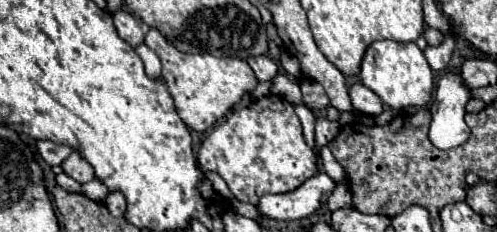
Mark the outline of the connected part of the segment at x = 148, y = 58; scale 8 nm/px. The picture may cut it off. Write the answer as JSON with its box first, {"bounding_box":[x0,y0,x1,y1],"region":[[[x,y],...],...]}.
{"bounding_box":[136,43,162,79],"region":[[[144,43],[136,47],[136,53],[138,53],[138,57],[142,59],[148,77],[152,77],[152,79],[160,79],[160,75],[162,75],[160,69],[162,69],[162,67],[160,67],[160,59],[158,59],[158,55],[156,55],[152,49],[148,49]]]}

